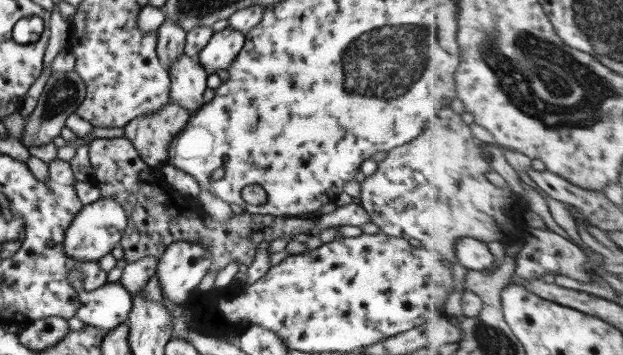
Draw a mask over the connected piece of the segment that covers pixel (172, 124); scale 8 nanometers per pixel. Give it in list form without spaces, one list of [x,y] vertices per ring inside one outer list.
[[[171,100],[161,110],[128,122],[124,137],[131,141],[146,165],[158,169],[167,164],[169,145],[190,118],[189,110]]]

